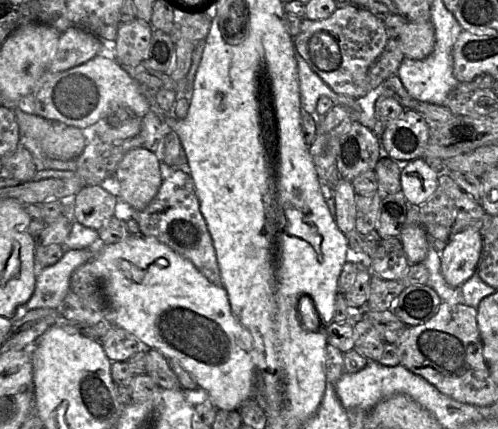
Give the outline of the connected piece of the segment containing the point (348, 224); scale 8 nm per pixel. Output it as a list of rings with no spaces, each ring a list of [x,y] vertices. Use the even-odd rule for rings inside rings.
[[[340,179],[334,188],[336,214],[334,220],[344,235],[355,229],[356,196],[352,182]]]

